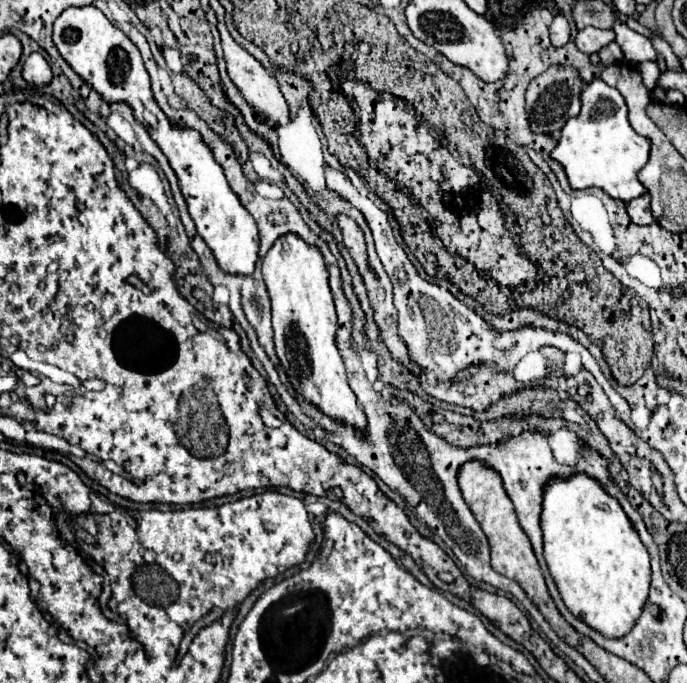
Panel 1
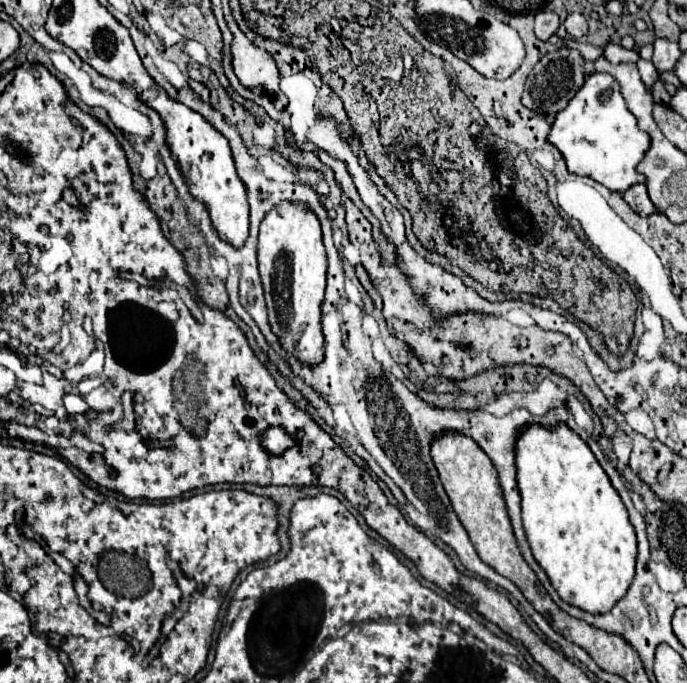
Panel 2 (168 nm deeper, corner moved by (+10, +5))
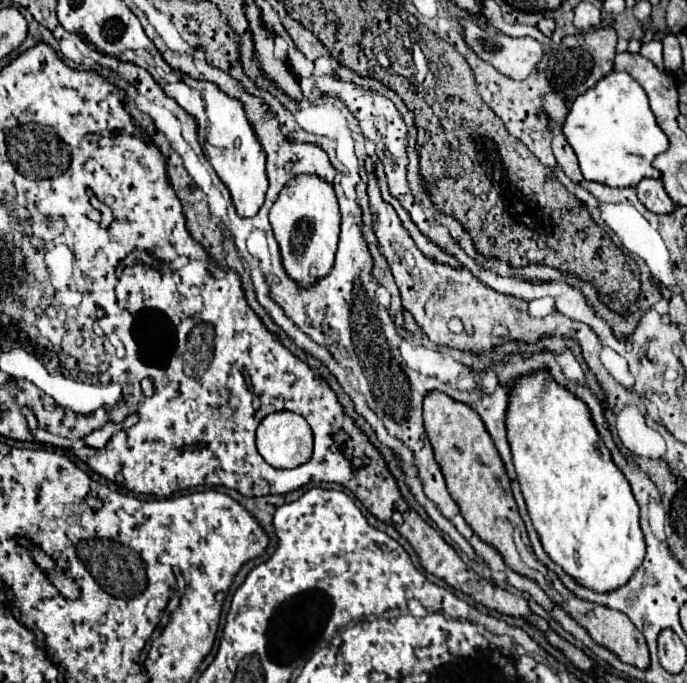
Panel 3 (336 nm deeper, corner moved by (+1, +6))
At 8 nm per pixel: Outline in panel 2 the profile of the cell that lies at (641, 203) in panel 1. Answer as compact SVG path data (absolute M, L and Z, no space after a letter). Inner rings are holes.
M636 183L628 191L624 191L624 199L642 217L646 217L646 215L650 215L650 213L656 211L654 203L648 197L648 191L646 191L646 185L644 183Z

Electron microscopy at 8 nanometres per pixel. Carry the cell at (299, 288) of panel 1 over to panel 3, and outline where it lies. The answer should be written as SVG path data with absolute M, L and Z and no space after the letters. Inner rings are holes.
M305 174L289 180L269 212L269 222L281 250L283 268L287 270L289 278L295 278L299 286L315 286L319 278L325 278L331 272L331 266L335 262L335 252L337 252L337 240L339 240L339 204L331 184L323 182L317 176L305 176Z

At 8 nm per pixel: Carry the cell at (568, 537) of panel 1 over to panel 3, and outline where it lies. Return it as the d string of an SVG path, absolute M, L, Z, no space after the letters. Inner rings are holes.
M541 370L537 374L529 374L529 376L521 378L511 390L509 408L507 408L507 440L511 444L513 464L515 464L515 470L517 470L517 478L519 478L519 484L521 484L523 498L527 502L531 522L533 522L537 534L539 534L539 540L541 540L543 550L547 552L547 556L555 564L559 564L571 578L575 578L575 582L579 582L581 586L587 586L589 590L605 594L605 592L617 590L619 586L625 586L633 578L635 570L641 566L641 562L645 558L645 538L643 538L643 532L641 532L641 526L639 526L639 506L637 506L637 502L635 502L635 498L631 494L629 482L625 480L621 470L613 464L609 450L605 448L603 440L599 438L599 434L597 434L597 430L595 430L595 426L591 422L587 406L581 400L577 400L573 394L569 394L569 390L555 384L555 380L551 378L551 374L547 370Z

